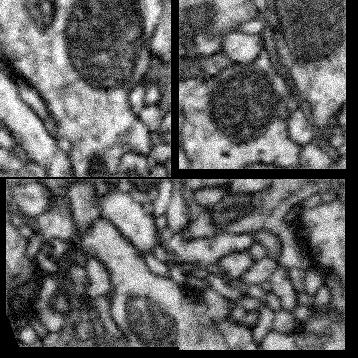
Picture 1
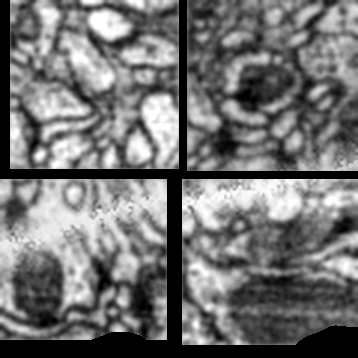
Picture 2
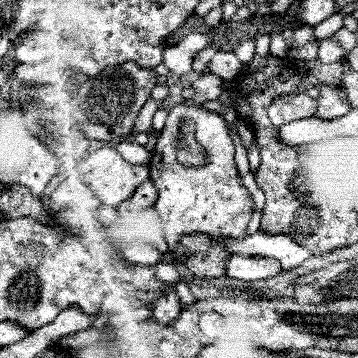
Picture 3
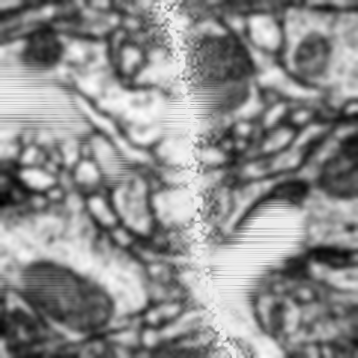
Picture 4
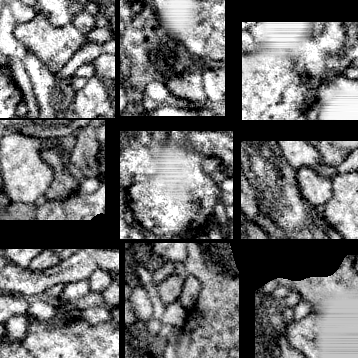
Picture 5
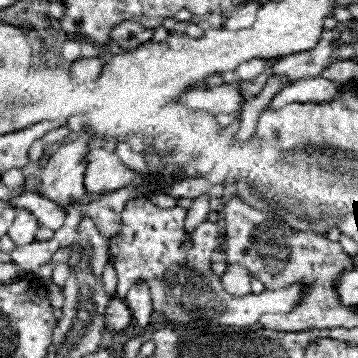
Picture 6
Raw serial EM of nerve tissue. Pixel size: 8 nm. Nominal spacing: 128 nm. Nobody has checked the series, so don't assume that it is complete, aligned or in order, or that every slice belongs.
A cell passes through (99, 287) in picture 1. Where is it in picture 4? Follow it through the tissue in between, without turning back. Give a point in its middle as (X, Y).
(152, 316)

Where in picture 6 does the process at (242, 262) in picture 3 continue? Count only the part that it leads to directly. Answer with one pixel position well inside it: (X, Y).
(236, 281)

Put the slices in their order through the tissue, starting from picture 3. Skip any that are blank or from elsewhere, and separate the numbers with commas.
3, 5, 2, 6, 1, 4

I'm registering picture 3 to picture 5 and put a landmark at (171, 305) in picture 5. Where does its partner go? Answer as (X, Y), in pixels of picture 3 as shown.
(206, 34)

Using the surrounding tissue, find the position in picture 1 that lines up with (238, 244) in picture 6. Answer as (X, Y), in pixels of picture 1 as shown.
(186, 64)

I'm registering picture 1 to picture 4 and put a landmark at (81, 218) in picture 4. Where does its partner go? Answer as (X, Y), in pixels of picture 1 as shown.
(206, 290)

